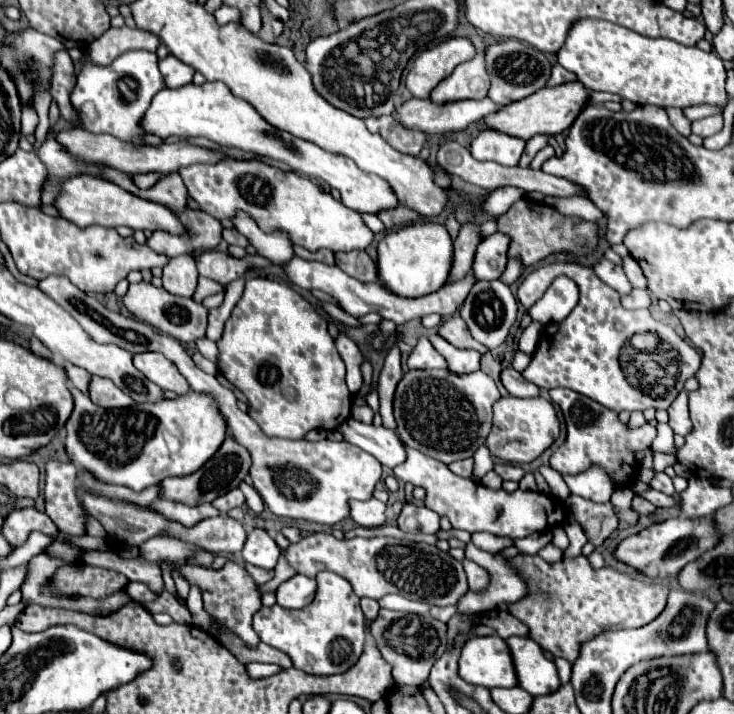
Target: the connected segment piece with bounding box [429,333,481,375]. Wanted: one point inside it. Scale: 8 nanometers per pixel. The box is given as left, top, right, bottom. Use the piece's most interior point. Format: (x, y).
(460, 361)

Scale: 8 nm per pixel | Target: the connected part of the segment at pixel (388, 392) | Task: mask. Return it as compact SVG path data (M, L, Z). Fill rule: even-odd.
M393 345L385 357L383 363L383 371L379 375L379 385L377 385L377 393L379 393L379 401L381 401L381 417L383 417L383 425L387 429L395 429L395 419L393 419L393 393L395 387L399 383L399 379L403 377L403 369L401 369L401 351L397 345Z

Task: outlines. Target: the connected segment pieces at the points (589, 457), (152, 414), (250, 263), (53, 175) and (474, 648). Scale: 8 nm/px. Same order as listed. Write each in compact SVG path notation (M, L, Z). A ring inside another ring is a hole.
M555 389L549 393L553 403L561 407L563 417L567 421L567 441L551 455L551 467L561 475L577 475L587 471L593 465L599 465L611 476L616 487L631 485L635 479L635 473L639 475L639 461L635 453L651 447L657 435L655 427L645 423L637 429L631 429L627 423L619 421L619 415L615 411L569 389Z
M137 353L133 357L133 365L149 381L181 397L163 399L161 403L135 403L135 407L125 407L125 409L105 409L93 403L91 397L79 391L73 383L67 383L75 407L67 421L65 453L73 465L85 469L79 473L79 481L87 485L91 491L107 497L131 499L131 503L139 503L145 507L159 497L157 483L161 483L167 477L191 475L199 471L207 463L207 459L213 457L213 453L221 447L225 439L225 423L213 399L189 391L189 383L167 357L159 353ZM165 433L171 433L179 439L181 447L177 453L171 453L167 449ZM113 485L121 485L121 487L113 487Z
M217 249L203 251L201 255L195 257L195 261L197 261L199 275L217 281L223 287L227 287L231 281L243 277L253 267L269 267L271 265L267 259L263 259L259 255L247 255L243 259L235 259Z
M49 137L41 149L39 149L39 159L43 161L47 175L45 183L41 187L41 205L53 205L61 183L79 175L93 175L93 177L103 177L107 165L103 163L89 163L85 159L77 159L75 155L69 155L59 141Z
M499 635L469 637L461 647L459 677L471 685L515 687L515 669L507 643Z

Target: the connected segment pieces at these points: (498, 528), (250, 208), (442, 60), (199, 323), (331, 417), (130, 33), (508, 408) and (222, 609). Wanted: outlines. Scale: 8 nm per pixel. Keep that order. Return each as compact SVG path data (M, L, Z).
M407 445L405 451L407 451L407 459L393 469L397 479L409 481L413 485L421 485L427 491L425 505L439 515L447 515L455 529L463 529L469 533L487 531L493 535L517 539L517 537L527 537L535 531L551 529L557 523L563 523L567 517L561 501L557 501L557 497L553 495L537 493L537 491L521 491L521 489L513 493L507 493L503 489L491 491L481 483L473 483L471 479L455 475L445 463L431 459Z
M227 159L227 163L215 163L215 165L195 165L195 167L185 167L183 171L179 171L181 179L185 181L185 187L189 189L189 195L201 205L201 211L209 213L215 219L229 219L231 215L235 215L235 211L245 211L249 213L259 227L263 227L263 231L271 231L271 229L285 229L295 245L301 245L309 251L317 251L317 249L331 249L331 251L363 251L369 247L369 243L373 241L373 231L365 225L365 221L361 219L359 213L347 209L341 201L333 199L331 193L321 191L321 187L317 187L311 179L307 177L299 177L299 173L293 171L281 171L277 167L265 165L261 161L235 161L235 159Z
M449 37L439 45L425 49L413 61L407 75L407 89L417 99L427 99L431 89L453 73L453 69L475 57L475 47L465 37Z
M141 281L137 285L129 285L127 295L123 297L123 305L129 309L129 313L135 319L143 319L143 323L155 327L161 333L167 333L167 335L175 337L181 343L191 343L191 341L205 335L207 309L203 305L197 305L193 299L187 299L187 297L171 295L169 291L157 289L151 283Z
M249 279L245 283L243 297L233 307L231 317L225 323L223 335L217 341L217 363L223 375L247 397L247 413L269 437L303 439L311 429L333 431L349 419L351 391L345 385L345 365L335 349L335 341L329 335L327 321L291 287L271 279Z
M111 27L107 29L107 33L103 33L101 37L95 39L95 43L91 43L87 47L87 59L99 67L107 67L111 65L121 53L129 51L129 49L147 49L147 51L155 51L159 45L159 37L151 35L149 31L143 29L129 29L129 27Z
M501 397L493 405L493 429L487 437L487 447L491 455L499 457L507 463L531 463L535 461L545 449L553 445L559 437L559 419L557 411L551 401L543 397L519 399L519 397Z
M229 561L221 569L207 569L207 567L199 567L199 565L179 565L177 571L181 573L181 577L187 579L189 585L197 585L201 589L203 607L215 621L229 627L247 647L251 647L251 649L257 647L259 637L255 635L255 631L251 627L251 617L261 607L261 595L257 593L257 585L253 583L253 579L247 575L247 571L243 567Z

